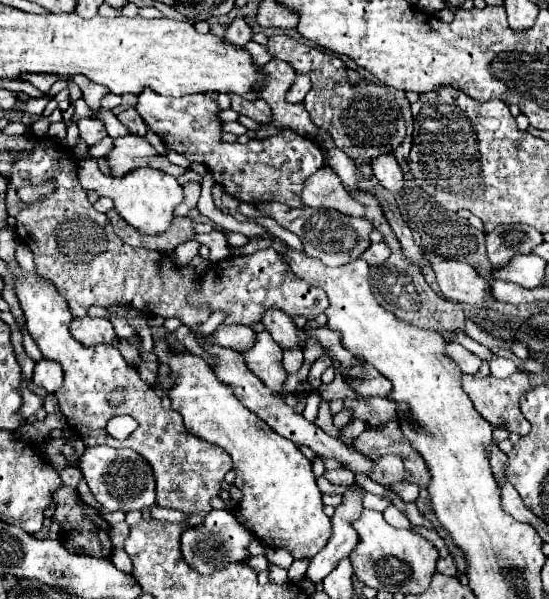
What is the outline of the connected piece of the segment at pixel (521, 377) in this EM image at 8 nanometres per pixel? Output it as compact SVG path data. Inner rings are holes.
M514 372L510 378L506 380L500 380L500 378L494 378L494 376L470 376L470 374L464 374L462 376L462 388L464 392L470 396L470 400L474 402L474 408L496 428L506 428L508 432L518 432L520 436L528 434L530 432L530 424L528 420L522 416L520 412L520 396L530 392L532 386L530 386L530 380L528 380L528 374L526 372Z

